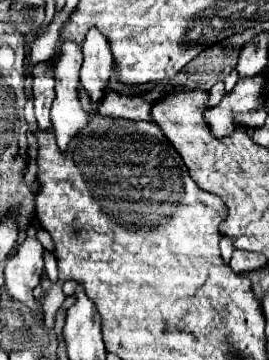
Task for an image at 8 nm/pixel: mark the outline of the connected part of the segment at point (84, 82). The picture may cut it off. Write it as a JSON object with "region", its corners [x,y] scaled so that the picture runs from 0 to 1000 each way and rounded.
{"region":[[[338,78],[309,117],[301,239],[331,256],[346,283],[375,278],[383,250],[413,222],[413,183],[420,150],[405,139],[405,111],[361,78]]]}

